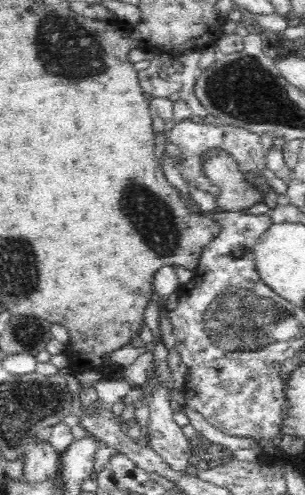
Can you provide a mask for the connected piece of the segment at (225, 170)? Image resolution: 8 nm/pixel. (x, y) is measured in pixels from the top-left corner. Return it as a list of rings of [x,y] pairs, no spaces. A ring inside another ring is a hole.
[[[212,147],[199,160],[207,180],[220,190],[220,194],[213,197],[216,207],[236,212],[239,209],[249,209],[262,201],[262,194],[254,185],[244,181],[239,166],[225,149]]]

